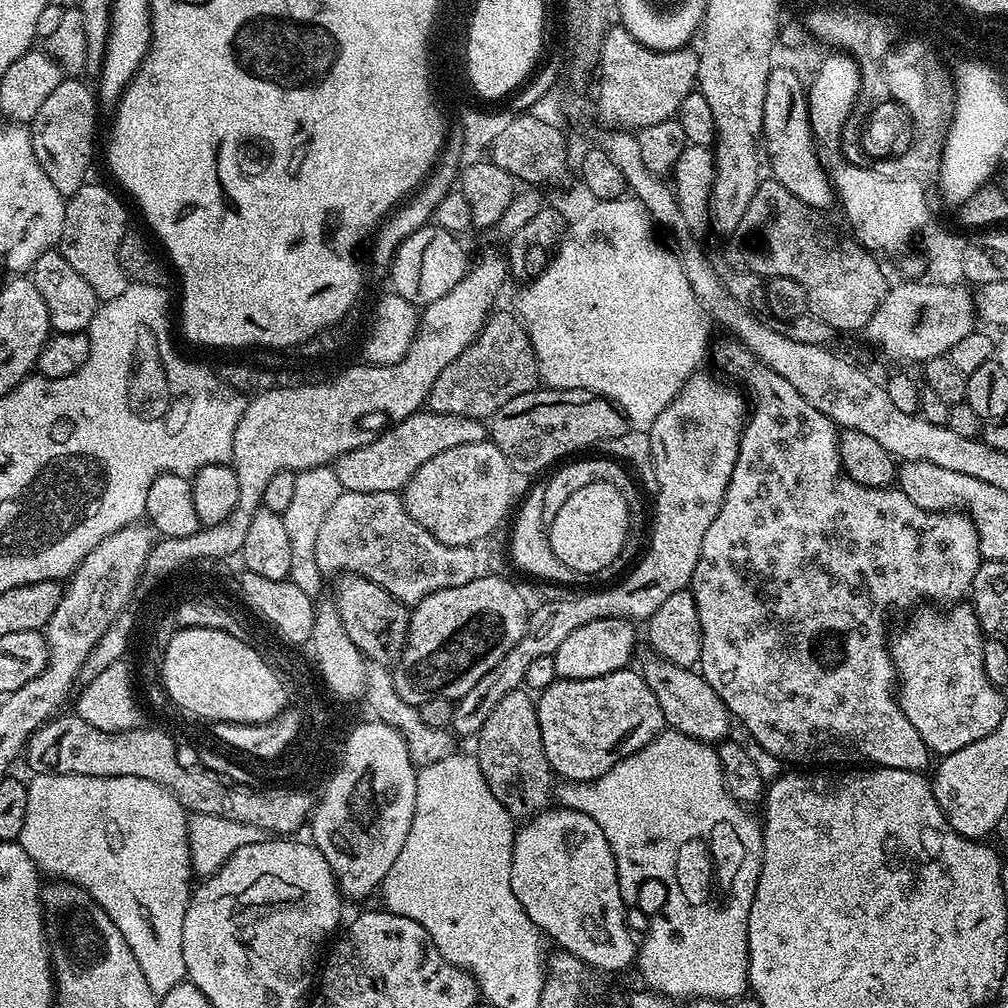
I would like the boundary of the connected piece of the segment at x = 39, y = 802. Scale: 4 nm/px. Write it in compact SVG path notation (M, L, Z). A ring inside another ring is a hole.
M33 775L27 781L28 785L28 809L26 810L26 822L22 822L22 830L20 831L19 844L23 846L25 850L30 854L30 858L37 866L37 869L41 873L47 874L49 872L49 877L52 878L61 878L63 881L66 881L70 884L77 884L82 890L86 890L86 894L90 894L90 898L94 898L94 902L98 902L98 906L107 908L108 913L110 914L110 922L114 922L114 926L118 926L118 930L122 930L122 938L126 938L126 946L130 946L130 951L133 952L135 960L144 964L152 960L156 955L159 954L162 959L165 960L168 964L148 964L146 968L146 983L150 985L150 990L154 990L154 994L157 998L164 997L168 991L173 990L179 984L185 983L188 971L186 970L186 958L182 958L182 922L186 922L186 910L188 909L188 902L192 898L192 893L194 891L194 871L192 866L192 850L189 844L189 821L190 816L186 811L183 804L180 803L180 799L176 797L170 790L166 790L160 784L155 784L150 782L146 778L134 778L133 776L38 776Z

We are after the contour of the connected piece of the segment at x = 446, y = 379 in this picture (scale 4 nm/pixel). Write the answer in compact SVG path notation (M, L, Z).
M493 314L484 323L484 329L476 336L475 342L462 350L462 354L458 354L458 358L442 370L442 374L438 374L428 395L426 408L438 414L458 414L484 420L506 406L510 398L533 391L537 384L536 356L532 353L532 344L523 324L515 315Z

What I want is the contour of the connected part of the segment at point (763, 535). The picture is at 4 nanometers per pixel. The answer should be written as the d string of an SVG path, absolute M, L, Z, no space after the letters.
M735 338L726 339L728 340L722 341L716 348L716 360L726 371L740 372L740 380L744 383L745 389L743 388L743 391L746 393L746 400L750 405L750 411L746 416L744 432L740 436L740 449L738 450L738 458L734 462L734 474L730 474L730 486L726 486L726 494L722 498L722 506L718 510L718 518L714 518L714 522L710 522L710 530L706 530L706 538L702 538L702 554L698 554L698 566L694 566L694 574L692 575L690 591L694 602L698 606L698 618L702 626L702 650L700 651L698 671L704 677L704 681L712 687L714 694L718 694L718 698L722 698L722 702L728 707L729 713L735 719L737 716L744 723L745 730L752 735L753 745L756 748L766 750L785 765L828 766L824 764L840 764L836 766L875 766L878 768L901 768L902 770L923 773L925 771L924 767L927 766L928 759L930 759L930 753L927 746L922 742L918 730L914 730L914 726L910 726L910 718L906 718L906 714L901 710L897 693L894 691L898 681L896 679L896 667L892 665L890 644L886 636L884 640L884 619L887 618L888 612L894 611L895 608L900 612L905 611L904 613L907 613L909 610L915 609L928 601L931 601L936 606L951 606L963 601L971 593L974 574L978 574L978 566L982 559L980 554L980 536L977 535L976 528L973 526L970 517L963 512L927 512L922 510L922 506L914 506L914 502L910 502L910 498L906 498L906 494L895 487L867 488L858 482L854 482L849 476L845 476L844 466L840 462L838 429L832 423L832 420L826 418L826 414L814 410L814 406L810 406L810 402L806 402L806 398L802 398L802 394L798 394L798 390L794 390L794 386L790 386L790 382L786 382L786 378L782 378L782 374L774 374L774 370L770 370L767 366L761 364L739 340Z

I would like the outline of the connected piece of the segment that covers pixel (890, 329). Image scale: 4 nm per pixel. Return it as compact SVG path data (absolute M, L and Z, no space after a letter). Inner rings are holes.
M908 278L905 284L893 283L882 298L878 310L862 329L878 351L892 360L923 362L948 353L961 338L974 331L974 296L960 284L930 285L923 279Z

